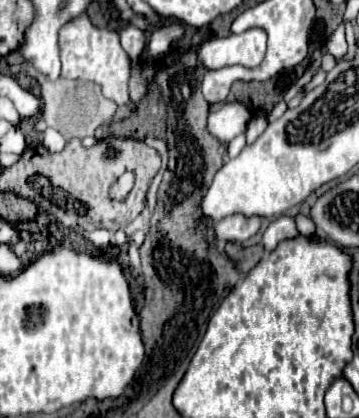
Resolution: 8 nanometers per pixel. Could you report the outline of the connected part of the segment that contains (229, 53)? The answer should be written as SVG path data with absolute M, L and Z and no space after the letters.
M249 28L241 34L231 34L227 38L209 38L199 46L199 60L207 70L217 70L223 66L243 64L259 66L265 56L267 36L263 28Z

